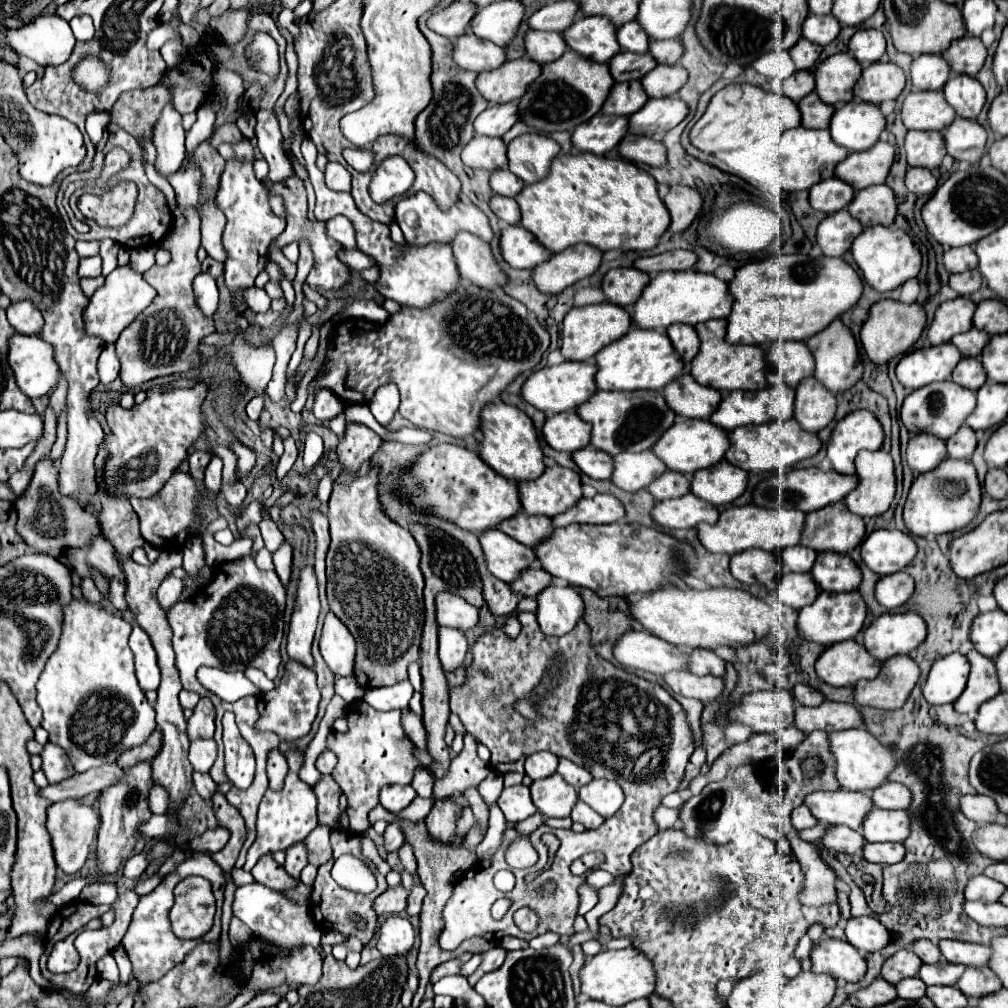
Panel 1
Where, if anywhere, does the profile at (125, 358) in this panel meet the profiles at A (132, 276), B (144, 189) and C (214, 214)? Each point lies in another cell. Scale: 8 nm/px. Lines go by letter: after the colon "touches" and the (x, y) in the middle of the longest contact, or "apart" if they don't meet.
A: touches (145, 308)
B: touches (165, 236)
C: touches (200, 227)

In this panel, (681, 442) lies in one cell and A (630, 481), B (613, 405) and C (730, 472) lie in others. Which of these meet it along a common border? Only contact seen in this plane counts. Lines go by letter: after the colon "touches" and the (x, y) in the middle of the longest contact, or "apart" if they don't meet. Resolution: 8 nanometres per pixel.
A: touches (659, 458)
B: touches (663, 433)
C: touches (704, 468)

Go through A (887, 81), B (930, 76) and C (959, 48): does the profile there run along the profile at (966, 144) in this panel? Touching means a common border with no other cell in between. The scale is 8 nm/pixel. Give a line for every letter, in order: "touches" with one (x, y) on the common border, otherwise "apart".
A: apart
B: apart
C: apart

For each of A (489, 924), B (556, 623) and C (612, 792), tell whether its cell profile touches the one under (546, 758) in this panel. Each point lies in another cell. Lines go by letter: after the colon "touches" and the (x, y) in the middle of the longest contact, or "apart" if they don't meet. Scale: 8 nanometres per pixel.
A: touches (538, 751)
B: apart
C: apart

